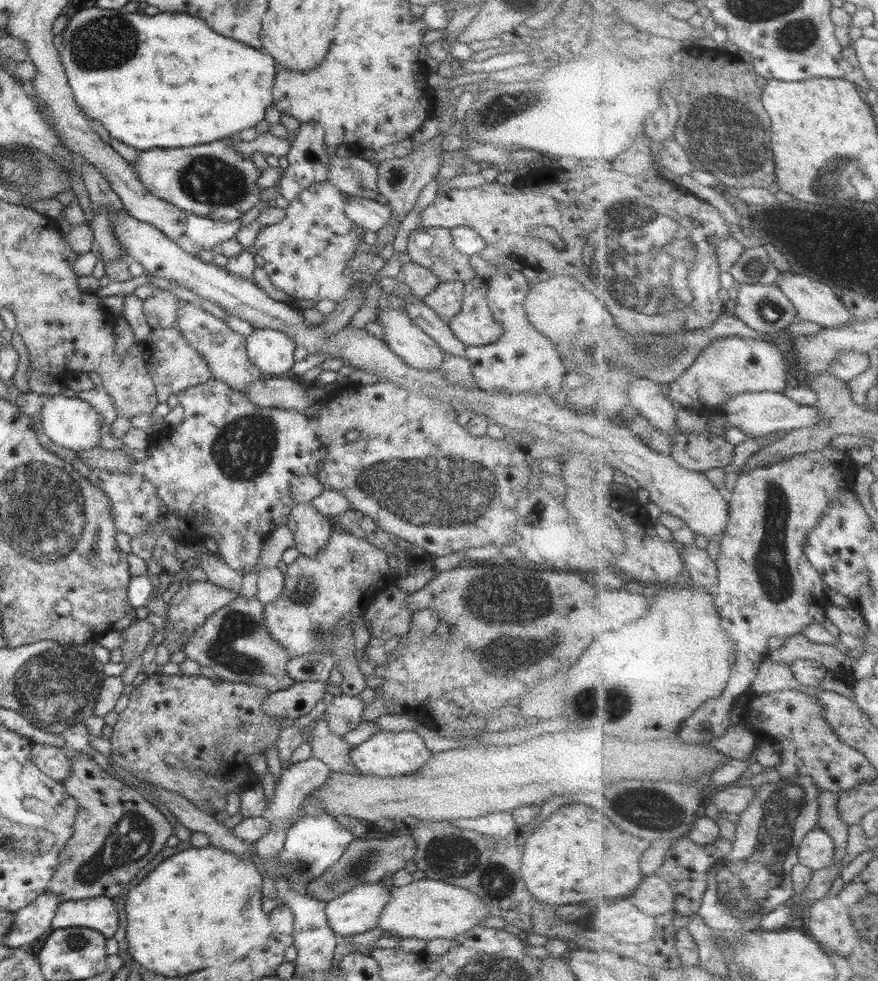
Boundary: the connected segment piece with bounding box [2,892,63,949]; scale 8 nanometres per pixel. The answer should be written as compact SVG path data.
M45 892L33 901L15 913L13 929L3 938L2 944L18 949L37 939L51 927L63 898Z

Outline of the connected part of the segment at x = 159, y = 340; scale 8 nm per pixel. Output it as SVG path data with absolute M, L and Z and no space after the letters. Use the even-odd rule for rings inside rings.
M177 325L172 328L152 329L143 344L146 368L154 382L159 403L167 403L170 396L177 395L186 388L205 384L212 378L206 360L197 353L197 350L189 347Z

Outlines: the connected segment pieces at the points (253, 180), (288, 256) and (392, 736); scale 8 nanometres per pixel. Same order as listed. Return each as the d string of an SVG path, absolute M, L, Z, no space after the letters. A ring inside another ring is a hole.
M224 138L192 148L146 149L141 151L133 168L138 179L154 196L185 210L215 221L241 219L259 204L259 170L252 157L240 156L233 148L237 138Z
M313 182L296 200L289 202L286 218L278 224L261 227L255 239L256 254L264 258L263 266L270 282L300 300L326 300L336 303L359 282L344 273L364 230L354 224L345 213L347 197L332 183Z
M378 731L372 734L368 740L355 746L350 751L353 765L362 775L376 777L409 775L426 764L432 752L426 749L423 735L415 731Z

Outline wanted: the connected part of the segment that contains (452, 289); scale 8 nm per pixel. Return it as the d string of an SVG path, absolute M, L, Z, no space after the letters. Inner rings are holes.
M441 282L428 296L422 300L438 316L449 323L456 316L463 305L465 295L465 283L463 282Z

